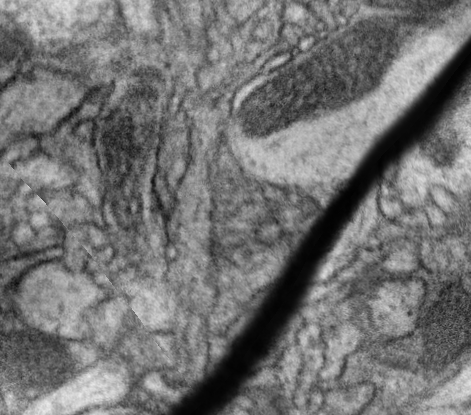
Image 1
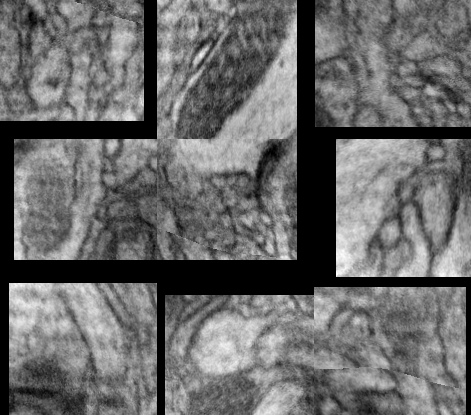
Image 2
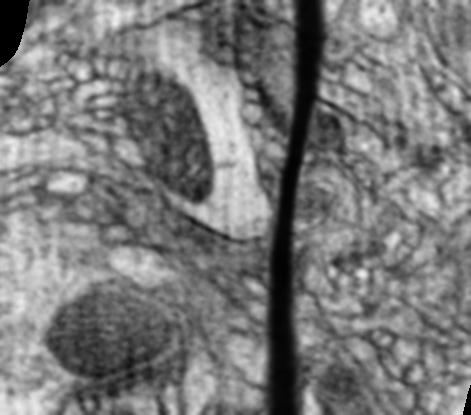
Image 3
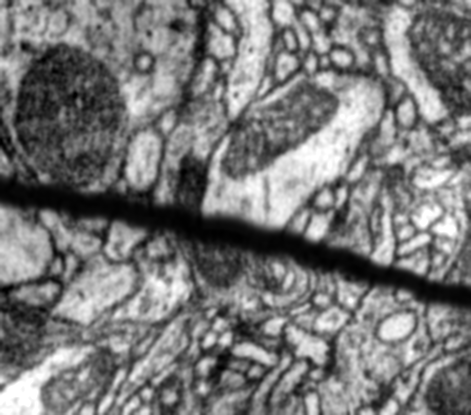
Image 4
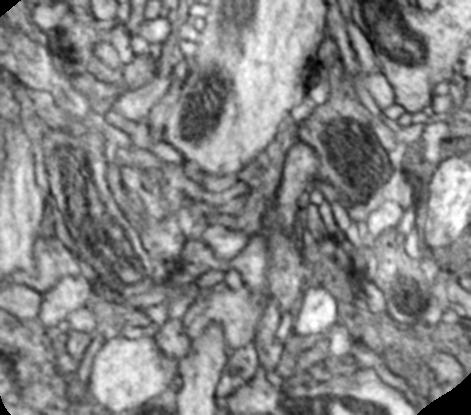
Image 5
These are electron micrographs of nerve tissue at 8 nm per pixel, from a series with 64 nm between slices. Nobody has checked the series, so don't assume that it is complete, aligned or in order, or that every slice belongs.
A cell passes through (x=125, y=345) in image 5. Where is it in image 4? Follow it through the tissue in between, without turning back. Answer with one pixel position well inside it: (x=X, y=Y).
(x=0, y=243)

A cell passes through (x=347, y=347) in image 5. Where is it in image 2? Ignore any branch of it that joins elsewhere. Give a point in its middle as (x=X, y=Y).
(x=434, y=90)

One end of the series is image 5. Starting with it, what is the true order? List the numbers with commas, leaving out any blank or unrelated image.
5, 1, 2, 3, 4

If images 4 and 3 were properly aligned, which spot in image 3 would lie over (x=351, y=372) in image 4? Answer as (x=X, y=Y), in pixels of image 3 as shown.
(x=436, y=144)

